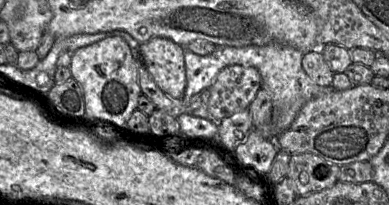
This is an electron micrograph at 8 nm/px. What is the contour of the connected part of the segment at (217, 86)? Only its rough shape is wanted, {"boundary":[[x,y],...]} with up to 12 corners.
{"boundary":[[255,67],[223,68],[208,88],[221,122],[249,108],[261,86]]}

